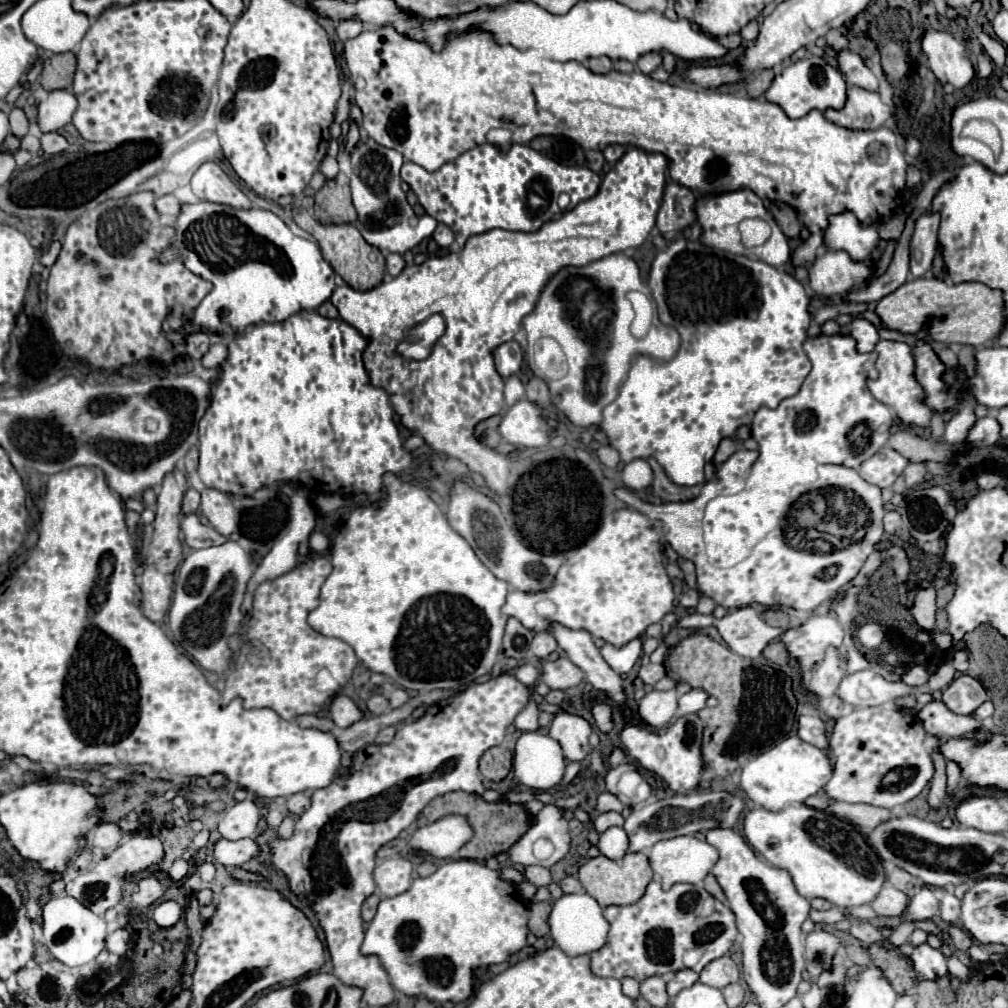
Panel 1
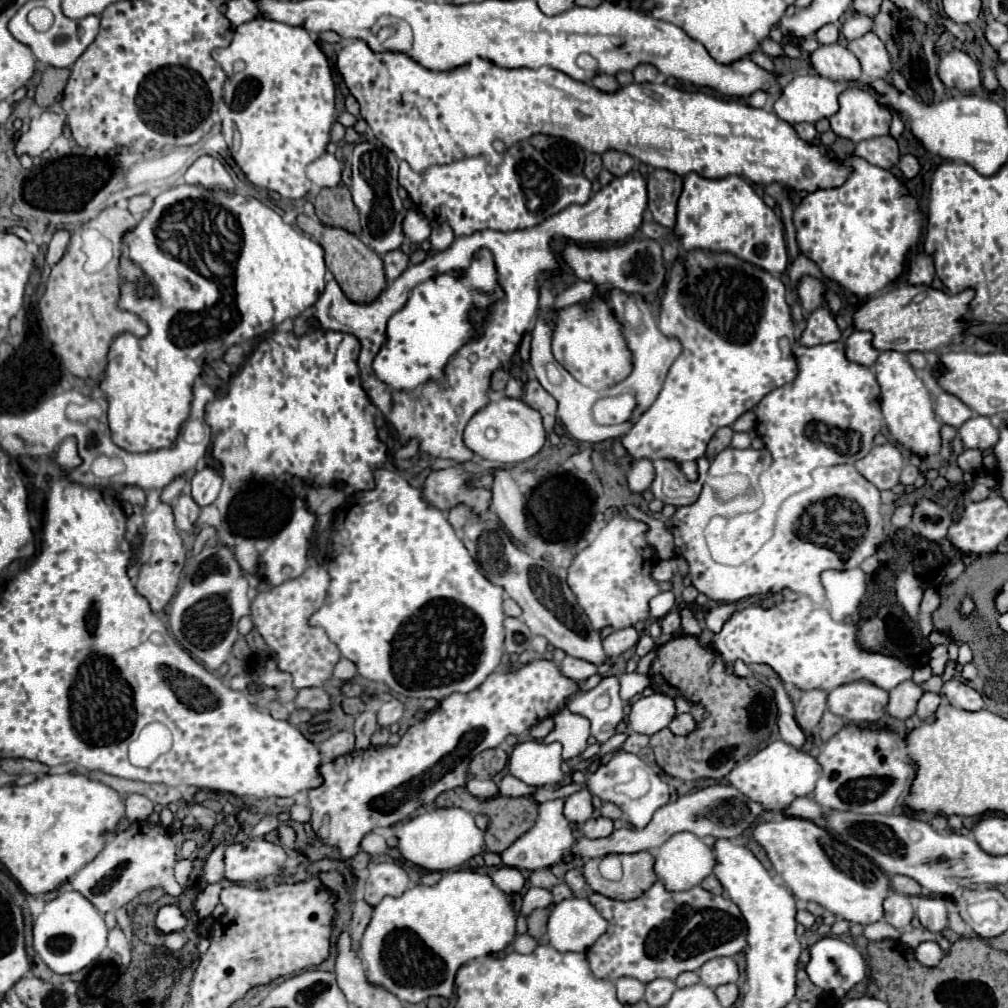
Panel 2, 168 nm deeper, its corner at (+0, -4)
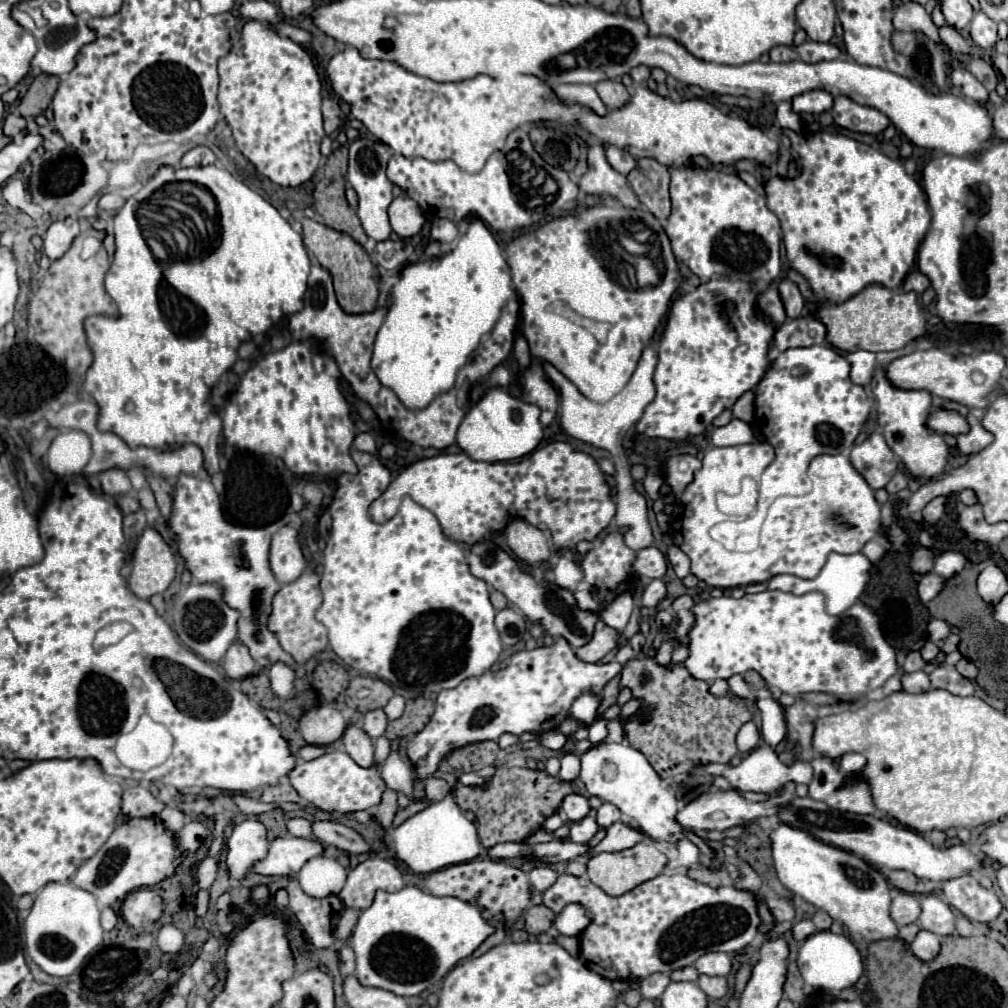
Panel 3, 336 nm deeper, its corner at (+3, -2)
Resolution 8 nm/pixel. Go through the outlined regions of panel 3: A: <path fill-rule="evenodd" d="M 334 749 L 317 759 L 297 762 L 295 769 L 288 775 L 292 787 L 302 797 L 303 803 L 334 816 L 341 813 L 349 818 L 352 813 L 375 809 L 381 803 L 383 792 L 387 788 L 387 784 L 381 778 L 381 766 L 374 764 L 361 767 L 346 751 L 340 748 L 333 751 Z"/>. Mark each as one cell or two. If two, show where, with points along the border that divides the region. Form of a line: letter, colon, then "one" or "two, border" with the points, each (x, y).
A: one

